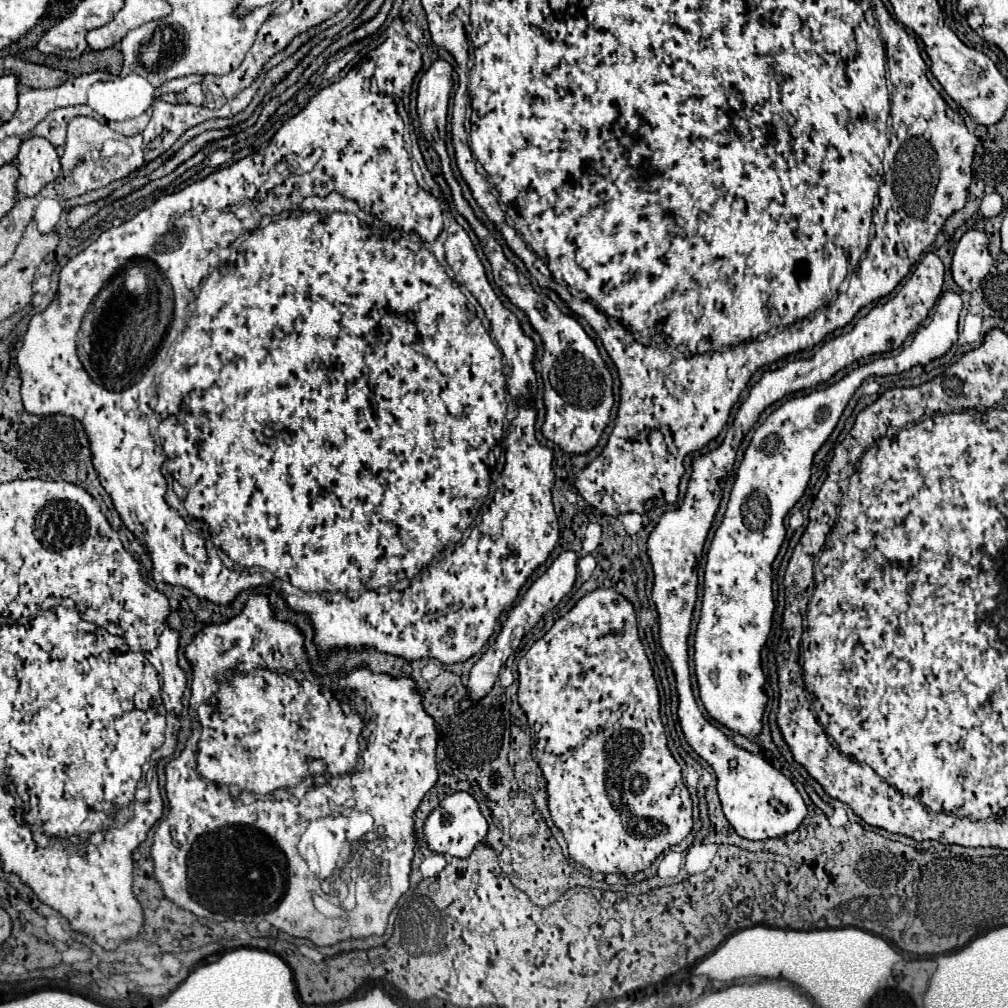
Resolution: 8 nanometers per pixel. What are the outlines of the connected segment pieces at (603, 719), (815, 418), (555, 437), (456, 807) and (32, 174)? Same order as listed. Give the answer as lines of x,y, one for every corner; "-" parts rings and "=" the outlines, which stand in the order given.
595,589
587,593
583,599
577,601
577,605
563,617
559,617
553,627
531,645
531,649
521,657
519,661
519,705
527,715
527,723
531,729
531,737
535,737
535,759
543,771
543,777
547,781
547,805
551,819
555,827
563,833
567,845
569,845
569,855
573,861
579,865
591,869
593,873
619,873
625,875
627,879
635,877
639,871
645,871
651,867
655,857
663,853
665,849
679,845
691,831
693,827
693,817
691,817
691,795
681,779
681,767
673,759
669,747
667,747
667,737
663,731
661,715
659,715
659,691
657,683
649,665
649,659
645,655
645,649
639,641
637,635
637,621
635,621
635,611
633,605
615,589
=
947,291
937,303
931,323
917,329
905,351
895,357
875,359
823,391
785,401
755,431
737,469
727,513
707,551
705,595
695,633
695,673
701,701
707,713
727,729
749,739
757,739
763,729
767,695
763,691
765,675
761,669
761,647
771,633
775,609
771,595
771,565
785,539
783,519
801,499
809,483
813,455
833,433
845,405
867,377
903,373
915,365
927,365
929,361
943,357
957,341
959,311
961,297
=
475,227
475,233
483,243
483,251
489,257
493,265
495,283
501,287
501,291
511,299
513,305
517,305
521,311
527,313
531,319
531,325
541,335
545,343
543,353
543,383
545,383
545,423
541,427
543,435
559,445
567,453
587,453
591,451
605,427
611,419
613,409
613,377
599,355
599,349
595,341
585,333
585,329
569,315
561,313
559,307
549,301
547,295
541,295
533,289
531,281
517,271
517,267
503,255
503,247
497,243
497,239
491,235
491,245
487,245
489,231
487,227
=
459,791
445,797
441,805
425,819
423,835
427,839
427,847
435,853
451,855
451,857
469,857
473,847
485,839
487,829
489,829
487,821
481,815
477,801
469,793
=
31,137
31,139
23,141
17,161
19,161
17,167
21,173
21,179
17,181
17,191
25,197
35,197
47,183
51,183
53,179
57,179
61,175
61,163
59,163
57,149
43,137

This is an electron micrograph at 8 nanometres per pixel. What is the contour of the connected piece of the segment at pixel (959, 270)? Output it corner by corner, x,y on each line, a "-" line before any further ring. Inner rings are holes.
967,231
953,255
953,279
961,291
973,293
981,281
987,277
993,265
993,257
989,253
989,241
981,231

